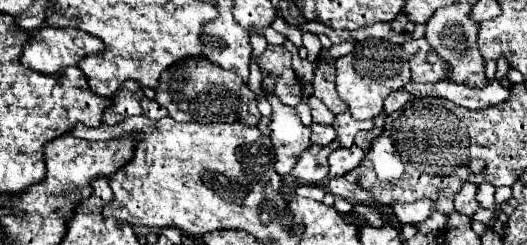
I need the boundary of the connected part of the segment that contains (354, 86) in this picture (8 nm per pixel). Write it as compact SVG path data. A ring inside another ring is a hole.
M384 39L358 41L350 55L336 59L338 95L358 121L374 119L376 115L380 115L386 95L402 89L408 81L410 81L410 65L406 61L406 51L400 45L384 41ZM374 55L384 55L384 59Z

